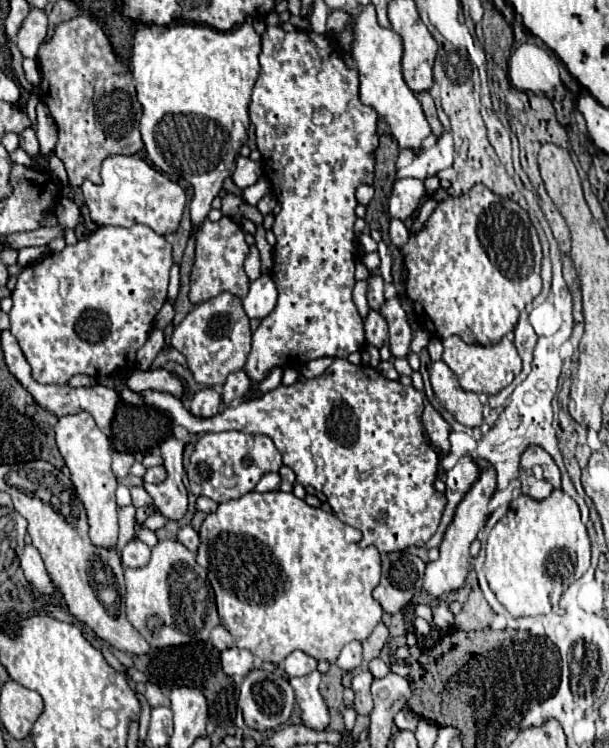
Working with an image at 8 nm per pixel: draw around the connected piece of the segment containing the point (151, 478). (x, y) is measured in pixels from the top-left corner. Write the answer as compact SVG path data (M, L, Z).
M149 467L145 477L143 477L143 481L147 481L147 483L161 483L165 479L165 475L167 475L165 467Z

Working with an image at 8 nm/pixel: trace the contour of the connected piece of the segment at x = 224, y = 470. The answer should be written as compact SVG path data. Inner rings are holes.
M239 431L203 433L195 443L195 451L187 467L189 491L197 497L205 495L217 503L223 503L253 491L265 473L279 471L281 465L283 463L277 447L265 435L247 435ZM221 455L223 455L223 467L221 467Z

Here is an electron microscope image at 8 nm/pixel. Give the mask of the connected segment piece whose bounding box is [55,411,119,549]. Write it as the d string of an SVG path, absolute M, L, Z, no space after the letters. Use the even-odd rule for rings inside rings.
M87 411L61 417L55 425L55 433L57 433L57 447L65 459L65 465L71 471L71 481L75 485L77 497L81 499L87 513L91 543L95 547L115 549L119 533L117 503L115 503L117 481L111 468L113 449L109 437L95 425L95 421Z

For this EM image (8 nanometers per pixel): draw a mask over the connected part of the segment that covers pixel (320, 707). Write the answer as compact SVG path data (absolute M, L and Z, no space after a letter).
M313 671L311 675L289 679L297 695L297 707L301 711L301 719L309 729L315 731L323 731L329 723L329 709L317 689L321 675L323 675L321 671Z

